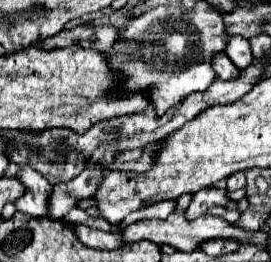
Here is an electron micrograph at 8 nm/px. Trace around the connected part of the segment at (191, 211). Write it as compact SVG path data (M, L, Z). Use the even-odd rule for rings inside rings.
M206 188L202 192L196 192L190 208L186 210L186 218L194 220L198 216L202 216L202 212L206 212L206 208L210 206L226 206L230 200L226 198L226 190L218 190L218 188Z

